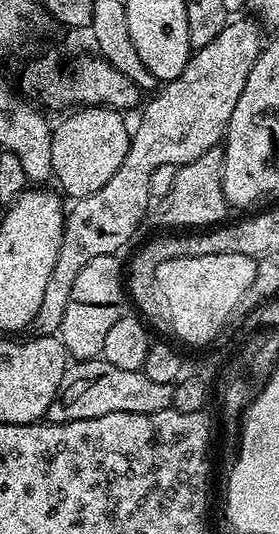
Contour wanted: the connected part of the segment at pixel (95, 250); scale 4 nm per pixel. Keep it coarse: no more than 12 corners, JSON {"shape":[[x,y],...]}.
{"shape":[[230,19],[144,101],[127,158],[72,201],[31,325],[57,336],[71,285],[151,212],[151,174],[224,141],[263,47]]}

